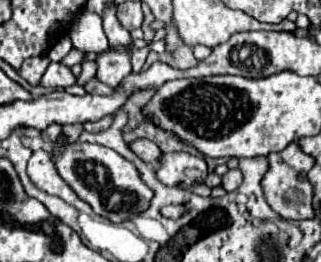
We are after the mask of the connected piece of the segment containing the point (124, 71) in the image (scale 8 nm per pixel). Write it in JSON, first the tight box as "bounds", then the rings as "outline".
{"bounds":[96,49,132,89],"outline":[[[106,49],[106,51],[98,53],[96,55],[96,65],[98,65],[96,79],[102,81],[102,83],[106,83],[106,85],[110,85],[110,87],[114,87],[114,89],[132,71],[130,55],[118,53],[118,51],[112,51],[112,49]]]}

